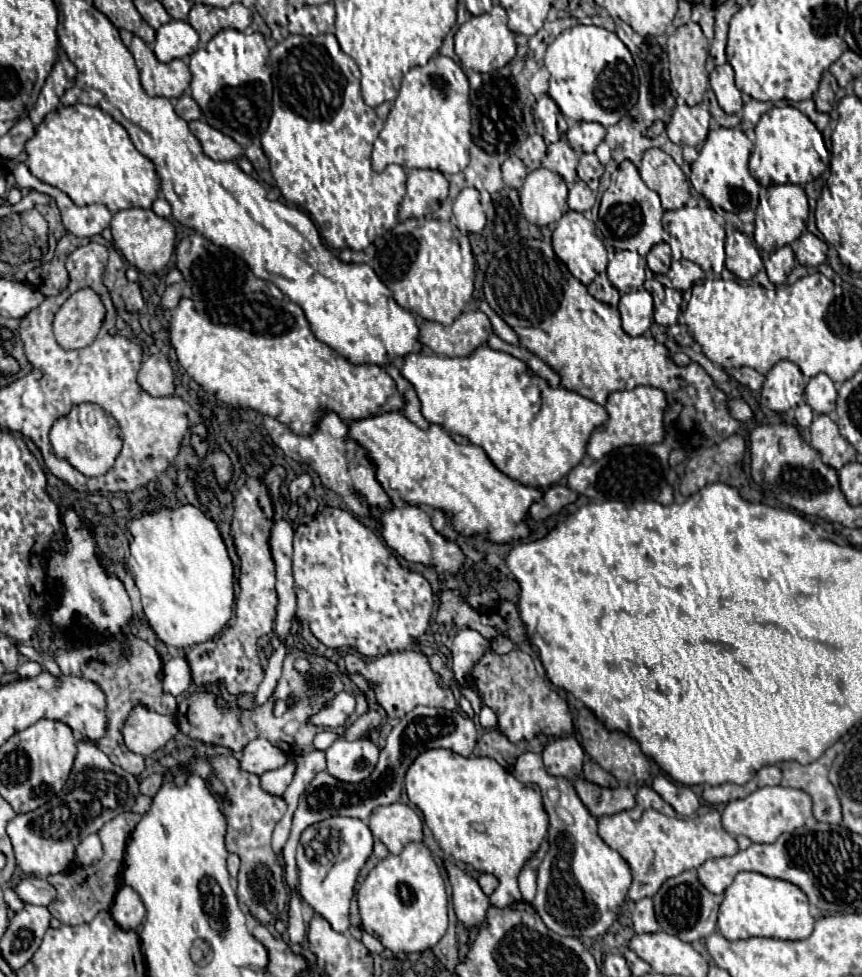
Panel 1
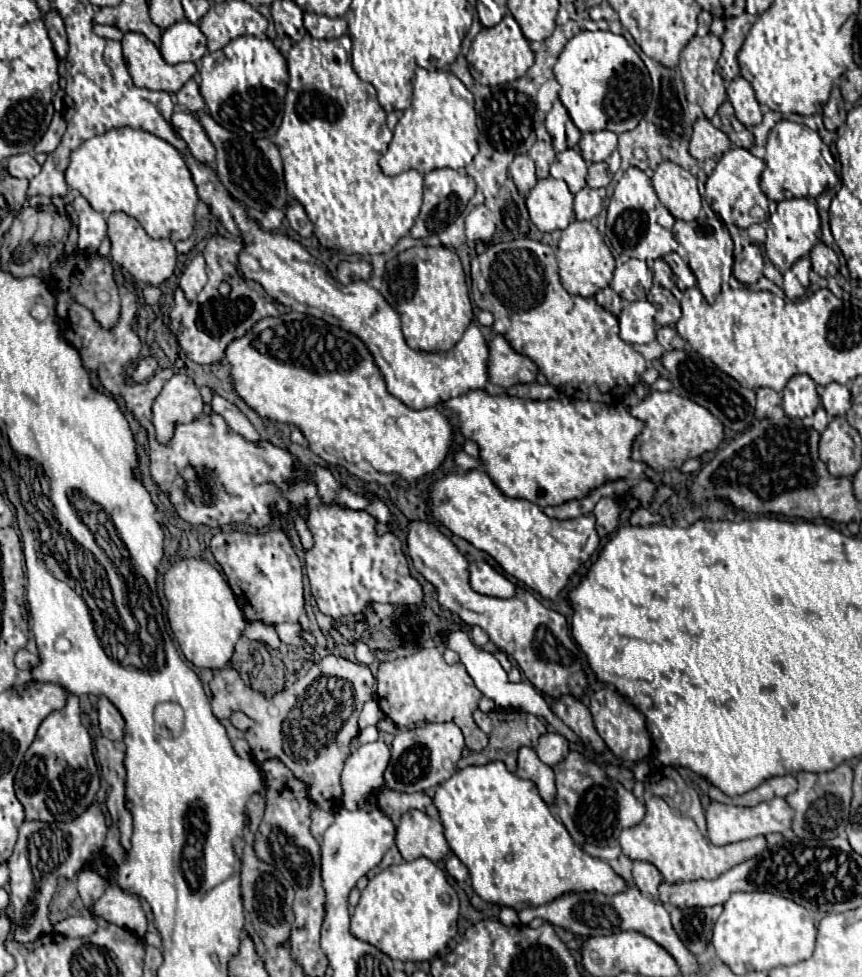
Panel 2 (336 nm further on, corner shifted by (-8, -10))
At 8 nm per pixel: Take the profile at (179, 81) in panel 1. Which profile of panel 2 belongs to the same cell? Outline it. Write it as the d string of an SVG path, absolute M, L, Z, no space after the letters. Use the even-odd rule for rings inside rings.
M140 32L124 34L122 52L130 76L140 88L178 92L196 74L194 62L168 64L160 50Z

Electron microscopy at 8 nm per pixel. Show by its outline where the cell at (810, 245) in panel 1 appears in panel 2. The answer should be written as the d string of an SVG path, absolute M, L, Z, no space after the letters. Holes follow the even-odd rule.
M818 242L812 252L810 252L810 260L812 260L812 270L820 276L834 276L838 272L838 256L832 248L828 248L824 242Z

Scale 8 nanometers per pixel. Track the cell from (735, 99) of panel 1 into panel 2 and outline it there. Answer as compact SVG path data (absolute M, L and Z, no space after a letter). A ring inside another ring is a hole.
M734 78L728 88L728 100L732 102L734 110L736 110L736 118L744 124L744 126L756 126L762 122L762 112L760 112L760 106L754 98L754 90L752 86L742 78Z

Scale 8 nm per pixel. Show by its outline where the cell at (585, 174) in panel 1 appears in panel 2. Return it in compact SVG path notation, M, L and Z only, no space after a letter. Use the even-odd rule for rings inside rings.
M598 162L598 164L592 164L588 168L588 178L586 178L586 184L590 188L602 188L602 186L608 186L612 180L612 172L608 170L608 164L606 162Z

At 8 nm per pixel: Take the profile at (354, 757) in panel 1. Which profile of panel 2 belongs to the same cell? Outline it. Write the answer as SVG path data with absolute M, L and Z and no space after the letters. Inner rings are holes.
M376 740L372 744L364 744L350 754L342 772L342 788L344 800L342 808L356 810L358 804L382 786L384 770L390 762L390 748Z

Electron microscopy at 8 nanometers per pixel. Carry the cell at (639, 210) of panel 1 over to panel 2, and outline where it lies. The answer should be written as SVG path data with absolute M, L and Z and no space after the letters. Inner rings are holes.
M630 166L614 188L606 216L606 236L610 238L616 254L626 254L630 258L652 262L666 256L668 252L674 252L678 248L678 242L674 240L672 224L674 216L656 198L650 178L640 168Z

